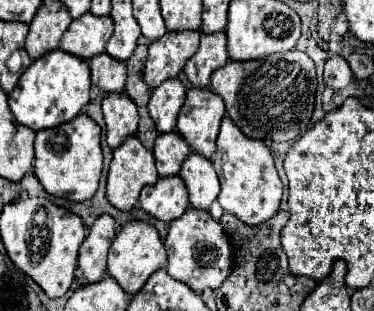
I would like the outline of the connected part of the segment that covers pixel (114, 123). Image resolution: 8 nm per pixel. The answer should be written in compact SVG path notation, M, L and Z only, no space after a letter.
M110 92L102 100L102 112L106 120L106 142L116 148L126 136L138 128L138 110L126 92Z

